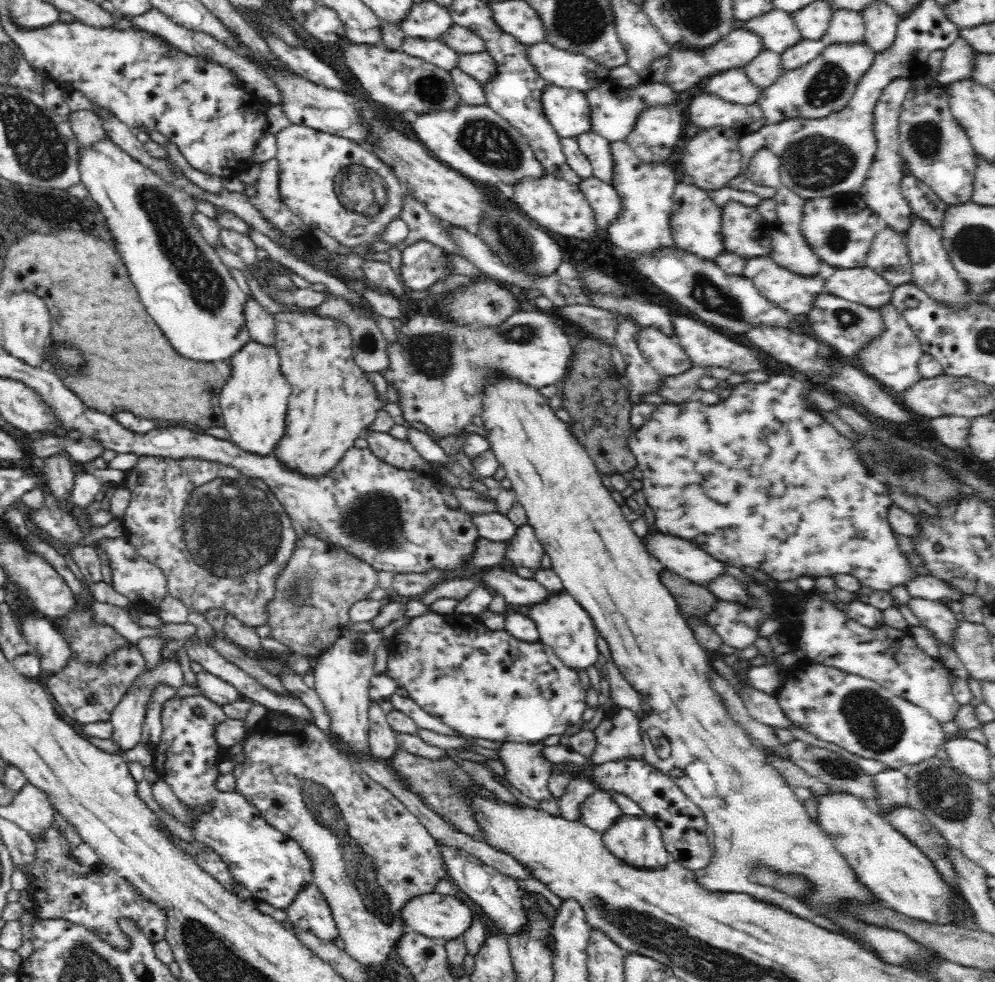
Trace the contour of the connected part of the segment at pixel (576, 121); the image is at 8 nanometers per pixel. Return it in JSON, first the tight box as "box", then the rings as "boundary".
{"box":[542,84,592,137],"boundary":[[[551,84],[544,88],[542,103],[561,137],[578,137],[592,131],[592,105],[585,92]]]}

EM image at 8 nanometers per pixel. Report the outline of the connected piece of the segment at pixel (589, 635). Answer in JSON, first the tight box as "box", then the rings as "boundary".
{"box":[528,593,600,672],"boundary":[[[556,593],[548,604],[532,606],[528,616],[536,623],[539,641],[552,650],[552,655],[556,656],[566,668],[587,672],[588,668],[592,668],[600,660],[600,650],[596,641],[597,629],[592,617],[570,594]]]}

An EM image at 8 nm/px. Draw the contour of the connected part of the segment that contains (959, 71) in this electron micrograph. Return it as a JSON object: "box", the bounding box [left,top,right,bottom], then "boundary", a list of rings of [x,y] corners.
{"box":[938,35,978,85],"boundary":[[[958,35],[958,38],[943,50],[938,83],[946,85],[952,81],[972,79],[978,54],[964,35]]]}

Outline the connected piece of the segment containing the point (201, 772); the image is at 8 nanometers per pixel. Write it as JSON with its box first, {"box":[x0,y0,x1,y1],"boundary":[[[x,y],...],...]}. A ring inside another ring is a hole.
{"box":[152,696,314,909],"boundary":[[[170,696],[160,704],[160,719],[162,720],[162,736],[160,743],[152,750],[153,768],[157,776],[163,780],[183,802],[194,808],[200,808],[204,812],[204,816],[198,822],[198,828],[194,830],[196,839],[204,844],[213,854],[225,864],[228,874],[238,883],[245,886],[253,893],[253,900],[262,901],[270,904],[274,908],[286,909],[296,896],[304,890],[304,888],[314,883],[314,863],[310,853],[302,847],[302,843],[296,840],[296,837],[288,835],[276,829],[272,823],[268,823],[268,819],[262,815],[257,808],[255,802],[252,802],[245,794],[241,794],[238,790],[234,792],[223,792],[218,787],[218,778],[220,774],[220,764],[225,758],[216,758],[218,754],[226,754],[220,752],[222,746],[217,741],[217,731],[220,724],[227,719],[226,713],[222,709],[222,705],[216,704],[206,696]]]}

